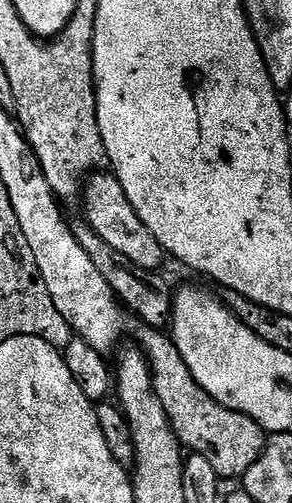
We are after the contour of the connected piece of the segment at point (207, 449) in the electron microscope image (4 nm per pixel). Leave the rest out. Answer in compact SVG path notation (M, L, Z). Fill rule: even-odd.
M147 326L137 329L136 340L140 343L137 345L147 357L148 369L152 371L153 390L181 445L189 453L208 459L210 466L214 466L216 473L225 481L235 476L236 479L242 478L264 453L264 429L254 422L254 418L214 402L214 398L194 382L194 374L190 374L186 362L182 362L182 354L178 354L178 348L167 331Z

